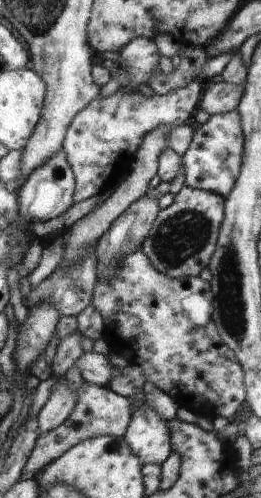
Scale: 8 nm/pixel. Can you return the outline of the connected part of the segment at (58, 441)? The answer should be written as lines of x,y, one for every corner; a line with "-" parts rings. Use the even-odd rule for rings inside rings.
84,382
76,391
78,400
69,417
53,429
41,434
35,442
20,479
35,479
42,468
48,466
54,459
63,455
68,449
80,441
93,439
99,436
124,437
129,425
132,412
132,401
113,392
109,385
98,386

